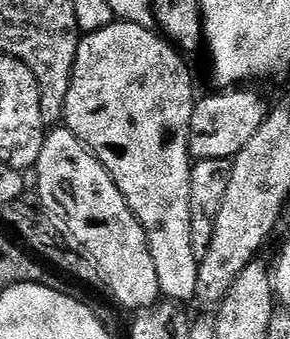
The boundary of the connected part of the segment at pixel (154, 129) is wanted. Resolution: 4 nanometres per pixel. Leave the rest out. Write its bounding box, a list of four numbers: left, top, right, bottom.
[63,21,199,305]

